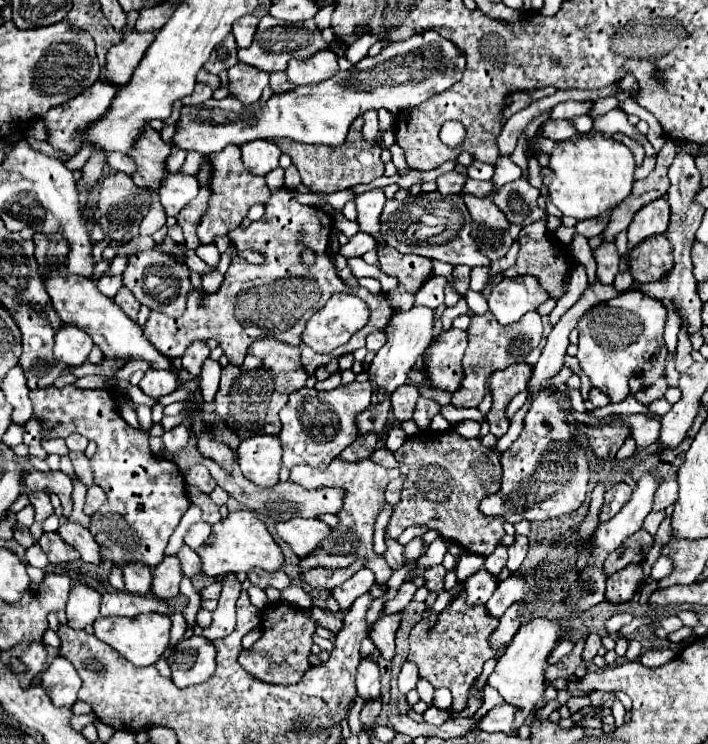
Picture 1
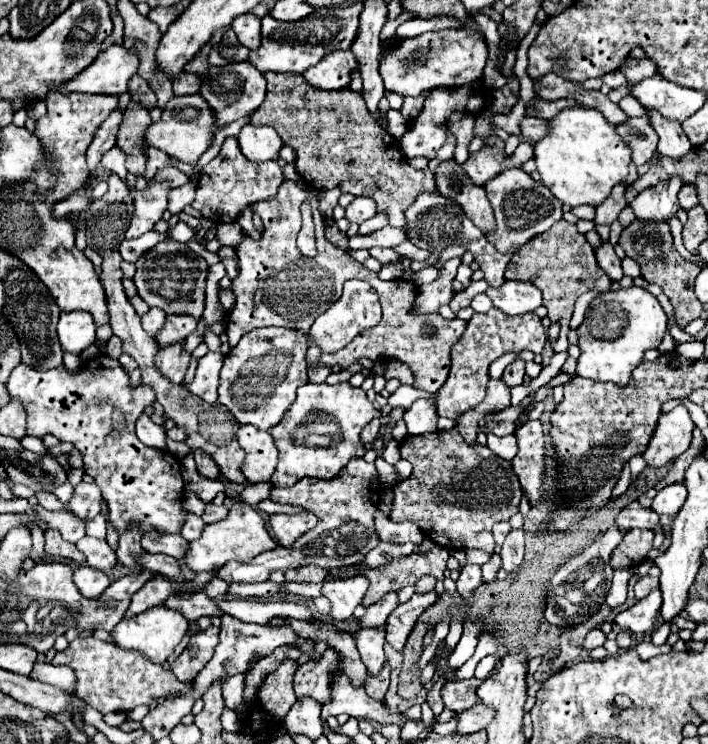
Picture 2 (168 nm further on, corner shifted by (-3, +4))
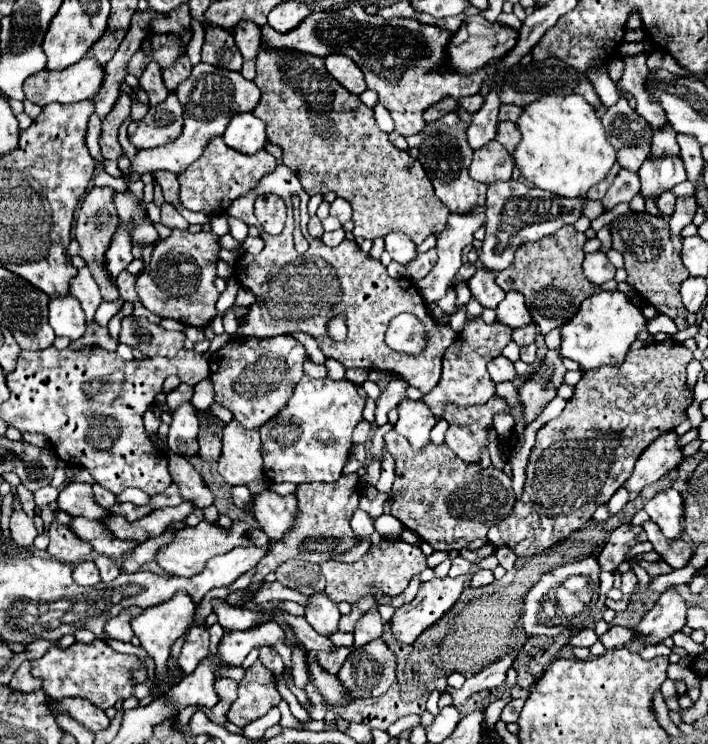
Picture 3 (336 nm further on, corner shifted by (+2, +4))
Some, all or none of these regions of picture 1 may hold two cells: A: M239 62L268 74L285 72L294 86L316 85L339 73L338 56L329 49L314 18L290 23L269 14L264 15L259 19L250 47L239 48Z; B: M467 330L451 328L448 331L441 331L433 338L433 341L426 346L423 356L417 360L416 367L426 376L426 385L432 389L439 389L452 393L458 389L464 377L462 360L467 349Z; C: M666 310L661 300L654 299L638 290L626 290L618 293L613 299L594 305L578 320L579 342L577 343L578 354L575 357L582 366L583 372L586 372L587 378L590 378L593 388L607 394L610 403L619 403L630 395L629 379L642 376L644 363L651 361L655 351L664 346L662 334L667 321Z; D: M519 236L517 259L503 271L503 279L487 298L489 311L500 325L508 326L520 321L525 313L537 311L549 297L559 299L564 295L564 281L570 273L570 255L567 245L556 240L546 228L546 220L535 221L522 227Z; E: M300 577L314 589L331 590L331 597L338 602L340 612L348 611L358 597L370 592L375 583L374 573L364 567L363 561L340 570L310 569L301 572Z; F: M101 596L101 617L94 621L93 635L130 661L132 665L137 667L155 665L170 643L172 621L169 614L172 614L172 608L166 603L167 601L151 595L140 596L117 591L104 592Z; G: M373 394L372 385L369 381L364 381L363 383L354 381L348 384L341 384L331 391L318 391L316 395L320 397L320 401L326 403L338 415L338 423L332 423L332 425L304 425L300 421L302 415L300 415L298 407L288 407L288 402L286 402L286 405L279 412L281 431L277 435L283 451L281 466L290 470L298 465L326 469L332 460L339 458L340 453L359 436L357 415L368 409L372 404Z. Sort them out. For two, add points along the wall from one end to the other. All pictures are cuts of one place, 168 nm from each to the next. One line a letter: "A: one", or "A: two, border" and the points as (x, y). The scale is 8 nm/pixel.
A: two, border (328, 48), (316, 52), (307, 61), (292, 59), (285, 71)
B: one
C: one
D: two, border (503, 278), (519, 274), (531, 275), (549, 296)
E: two, border (363, 568), (355, 571), (331, 590)
F: two, border (168, 615), (150, 611), (130, 617), (117, 615), (101, 616)
G: one

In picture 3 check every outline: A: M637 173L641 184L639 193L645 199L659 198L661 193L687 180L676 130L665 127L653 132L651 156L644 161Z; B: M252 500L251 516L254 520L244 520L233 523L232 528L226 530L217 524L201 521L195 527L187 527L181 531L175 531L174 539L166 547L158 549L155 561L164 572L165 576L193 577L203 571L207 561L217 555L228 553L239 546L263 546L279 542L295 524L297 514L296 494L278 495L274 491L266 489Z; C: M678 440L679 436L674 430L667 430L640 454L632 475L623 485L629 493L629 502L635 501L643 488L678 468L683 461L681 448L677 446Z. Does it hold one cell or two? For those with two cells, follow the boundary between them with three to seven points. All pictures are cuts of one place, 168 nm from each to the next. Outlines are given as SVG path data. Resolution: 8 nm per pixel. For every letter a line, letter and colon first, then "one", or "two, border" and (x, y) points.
A: two, border (679, 156), (675, 154), (661, 154), (657, 157), (650, 157)
B: two, border (253, 520), (262, 531), (272, 542)
C: one

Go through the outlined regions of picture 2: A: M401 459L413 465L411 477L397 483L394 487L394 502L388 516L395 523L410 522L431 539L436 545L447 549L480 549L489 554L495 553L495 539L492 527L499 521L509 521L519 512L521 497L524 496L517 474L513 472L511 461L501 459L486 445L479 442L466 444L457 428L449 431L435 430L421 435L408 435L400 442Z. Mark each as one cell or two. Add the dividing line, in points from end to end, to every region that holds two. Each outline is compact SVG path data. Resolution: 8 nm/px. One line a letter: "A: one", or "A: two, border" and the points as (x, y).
A: one

